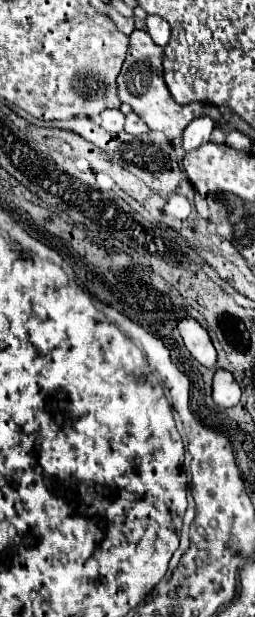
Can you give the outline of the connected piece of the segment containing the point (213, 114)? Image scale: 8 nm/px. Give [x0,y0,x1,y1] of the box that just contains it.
[116,30,220,140]

